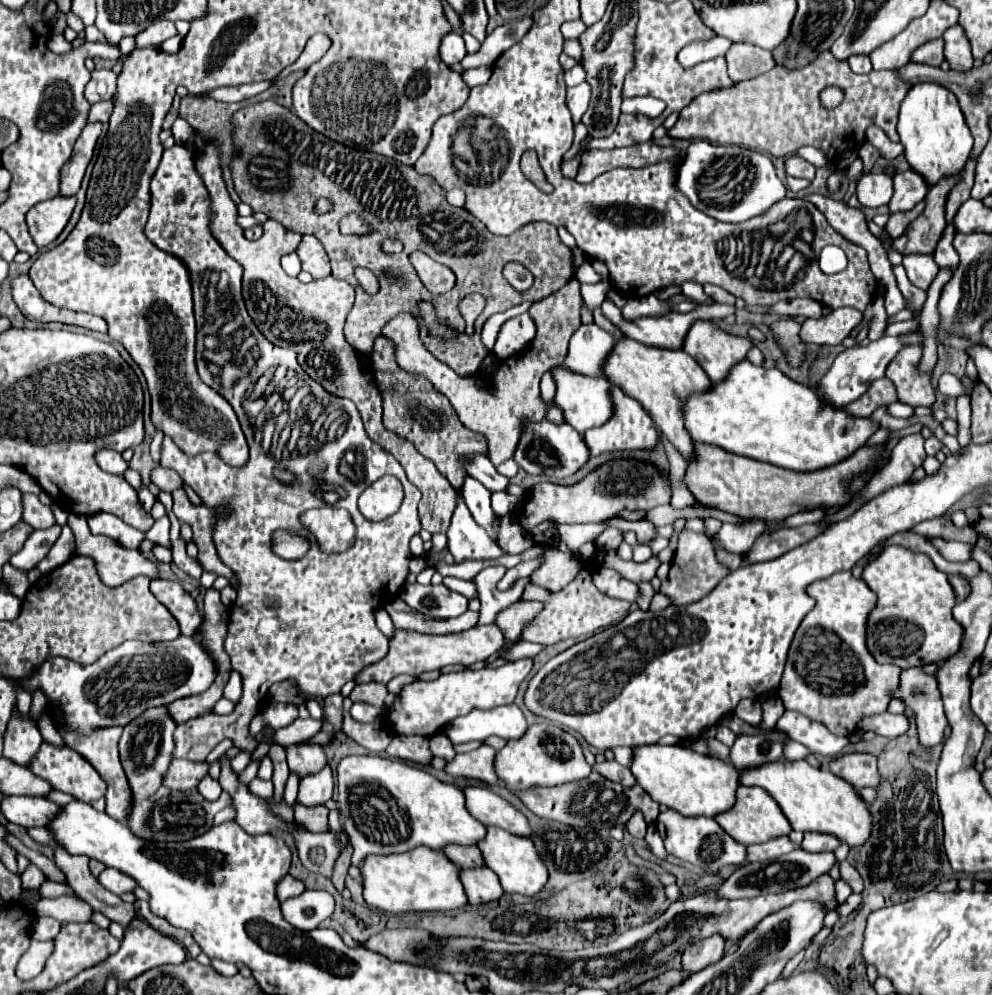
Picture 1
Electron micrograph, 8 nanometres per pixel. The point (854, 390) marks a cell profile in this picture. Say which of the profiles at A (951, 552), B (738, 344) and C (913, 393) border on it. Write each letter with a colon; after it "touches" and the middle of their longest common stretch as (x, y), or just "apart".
A: apart
B: apart
C: touches (898, 352)

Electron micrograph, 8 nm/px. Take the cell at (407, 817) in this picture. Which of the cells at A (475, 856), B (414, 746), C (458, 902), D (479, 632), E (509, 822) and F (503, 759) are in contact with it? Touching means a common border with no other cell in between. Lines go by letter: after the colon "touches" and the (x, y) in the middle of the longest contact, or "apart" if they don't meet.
A: touches (459, 845)
B: touches (406, 762)
C: touches (403, 852)
D: apart
E: touches (470, 812)
F: apart

